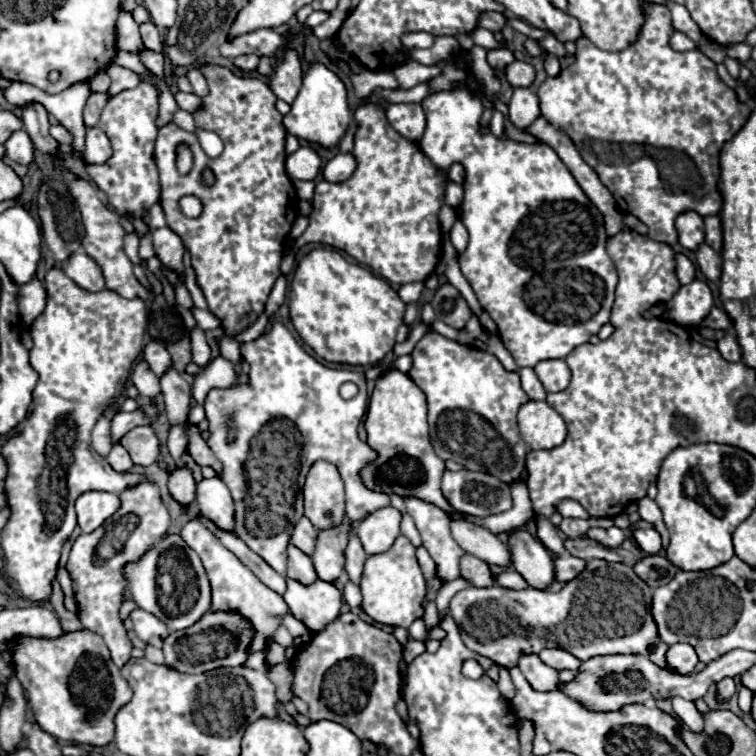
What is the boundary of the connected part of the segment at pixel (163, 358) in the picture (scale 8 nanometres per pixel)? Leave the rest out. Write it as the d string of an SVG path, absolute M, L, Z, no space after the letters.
M150 341L144 349L144 359L148 361L150 369L156 373L156 377L160 379L168 369L172 369L172 357L170 353L166 351L164 345L156 343L156 341Z

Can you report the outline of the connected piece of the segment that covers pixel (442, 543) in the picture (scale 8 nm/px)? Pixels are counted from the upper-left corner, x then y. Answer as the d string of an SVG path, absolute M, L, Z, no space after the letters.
M404 497L406 511L412 515L420 535L422 543L428 549L430 557L436 563L438 577L442 581L452 581L460 573L460 557L464 551L458 547L458 543L450 535L450 517L446 511L442 511L436 505L428 505L426 501L420 501L418 497Z

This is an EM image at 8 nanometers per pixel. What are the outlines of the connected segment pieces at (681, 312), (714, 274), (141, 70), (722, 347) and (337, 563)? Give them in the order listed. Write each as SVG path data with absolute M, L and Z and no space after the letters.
M694 279L688 285L682 285L678 293L666 303L668 315L678 325L700 325L714 305L714 297L706 281Z
M700 243L700 247L696 249L696 261L698 261L702 273L706 275L706 279L710 279L710 281L718 281L720 279L722 259L720 259L718 251L714 251L706 243Z
M118 51L116 53L116 57L112 59L116 65L122 65L122 67L128 67L128 69L132 69L134 73L138 73L140 77L146 77L148 75L148 69L140 63L140 59L136 57L136 55L132 55L132 53L124 53L124 51Z
M732 331L726 333L726 335L718 341L718 351L720 351L722 357L728 359L728 361L742 361L742 351L740 351L738 339L736 339L736 335L734 335Z
M342 521L336 529L318 531L312 563L320 579L336 581L344 571L344 549L352 537L352 523Z

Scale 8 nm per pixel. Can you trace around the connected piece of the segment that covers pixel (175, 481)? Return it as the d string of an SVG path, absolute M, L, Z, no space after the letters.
M188 465L172 469L170 471L170 479L168 479L168 489L170 489L172 497L178 503L190 505L194 501L194 489L196 489L196 481L192 477L192 469Z

